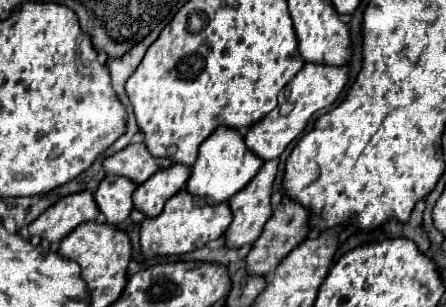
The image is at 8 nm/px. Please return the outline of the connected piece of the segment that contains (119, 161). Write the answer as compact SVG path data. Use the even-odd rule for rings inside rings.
M132 143L126 149L114 153L104 161L104 171L112 175L122 175L134 183L144 183L156 171L170 167L172 161L152 157L144 143Z

